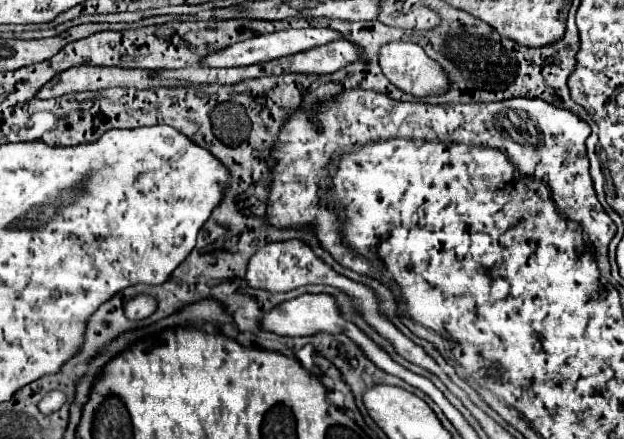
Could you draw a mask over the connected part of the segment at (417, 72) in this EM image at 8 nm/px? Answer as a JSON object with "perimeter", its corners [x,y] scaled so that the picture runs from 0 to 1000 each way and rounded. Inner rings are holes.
{"perimeter":[[[628,93],[609,107],[606,116],[606,139],[612,153],[612,166],[644,207],[660,212],[667,221],[683,221],[683,216],[705,216],[718,203],[721,185],[712,171],[712,162],[705,157],[705,148],[692,134],[686,134],[686,125],[679,125],[679,112],[667,98],[657,93]]]}

